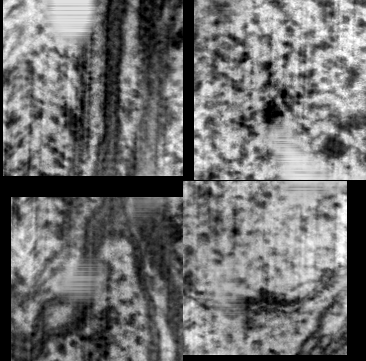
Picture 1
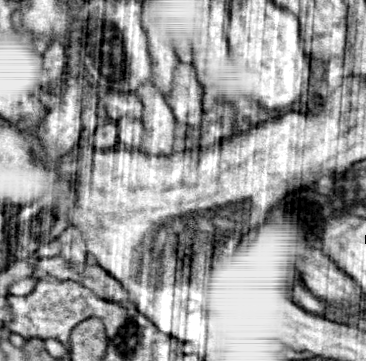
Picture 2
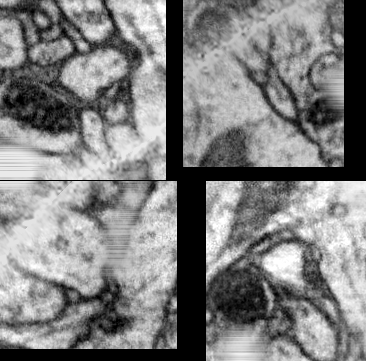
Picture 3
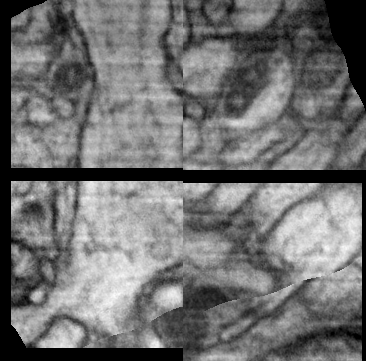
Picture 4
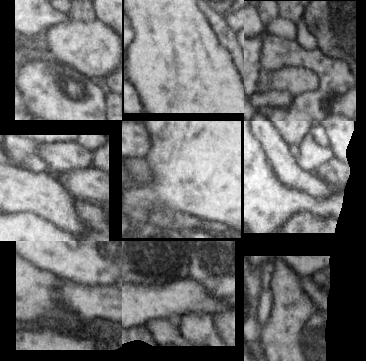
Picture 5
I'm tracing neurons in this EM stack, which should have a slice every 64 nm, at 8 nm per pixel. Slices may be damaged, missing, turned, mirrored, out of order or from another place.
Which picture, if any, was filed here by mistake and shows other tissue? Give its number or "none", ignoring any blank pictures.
1

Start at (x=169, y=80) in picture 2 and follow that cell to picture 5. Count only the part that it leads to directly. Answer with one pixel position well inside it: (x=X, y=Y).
(x=62, y=158)

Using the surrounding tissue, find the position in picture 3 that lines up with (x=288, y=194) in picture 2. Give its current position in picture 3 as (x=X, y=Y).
(x=222, y=281)

